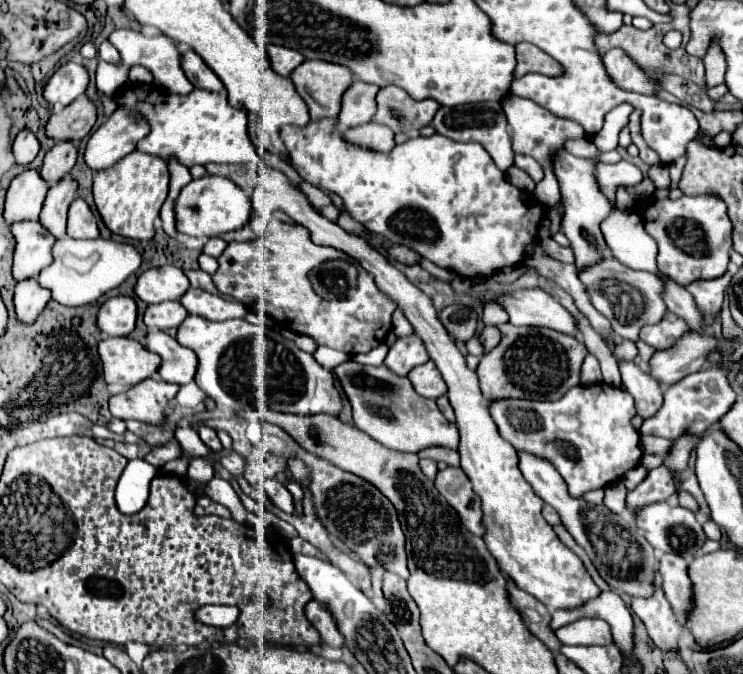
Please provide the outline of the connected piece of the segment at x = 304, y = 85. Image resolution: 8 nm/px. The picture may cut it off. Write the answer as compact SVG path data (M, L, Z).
M305 60L295 68L291 80L309 108L313 122L319 118L337 118L341 110L341 96L351 86L353 74L339 64L323 60Z

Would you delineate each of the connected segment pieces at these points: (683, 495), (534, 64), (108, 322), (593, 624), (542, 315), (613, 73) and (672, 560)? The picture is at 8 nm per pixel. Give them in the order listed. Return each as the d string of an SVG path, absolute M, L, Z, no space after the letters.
M679 490L679 504L681 504L683 508L699 514L699 504L697 504L697 500L695 500L691 494L687 494L685 490Z
M517 44L517 68L515 68L515 78L521 78L529 72L539 72L545 76L559 76L563 74L563 66L555 62L549 54L539 50L533 44Z
M129 296L107 300L97 312L97 326L109 336L129 336L135 328L137 304Z
M581 618L573 624L567 624L555 632L561 644L567 646L593 646L593 644L611 644L611 630L599 618Z
M541 288L517 290L495 300L505 306L509 320L515 326L541 326L569 336L579 336L575 316L571 316L571 312Z
M621 48L609 50L603 58L603 66L619 88L639 94L653 94L653 78L647 76L631 58L627 58Z
M663 554L659 574L663 578L665 596L681 620L691 610L691 580L687 576L687 562L679 558L679 554Z

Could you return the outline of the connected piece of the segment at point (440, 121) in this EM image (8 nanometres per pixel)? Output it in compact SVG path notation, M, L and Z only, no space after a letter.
M479 102L479 104L459 104L459 106L441 106L433 118L433 128L455 142L477 142L481 144L497 168L505 172L515 164L515 154L511 150L511 136L507 132L507 118L499 102Z

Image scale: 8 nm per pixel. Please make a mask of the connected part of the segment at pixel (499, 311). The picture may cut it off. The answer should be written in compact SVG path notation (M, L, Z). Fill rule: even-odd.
M497 302L485 304L485 308L483 308L483 322L485 322L485 326L495 326L495 324L507 322L507 314L505 314L503 306L499 306Z

